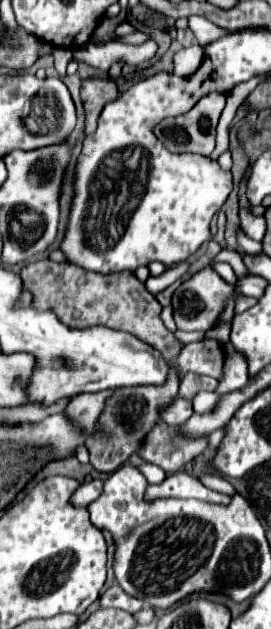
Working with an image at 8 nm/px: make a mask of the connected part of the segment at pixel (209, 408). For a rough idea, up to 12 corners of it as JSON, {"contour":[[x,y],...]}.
{"contour":[[199,392],[193,398],[197,414],[213,412],[221,394]]}

